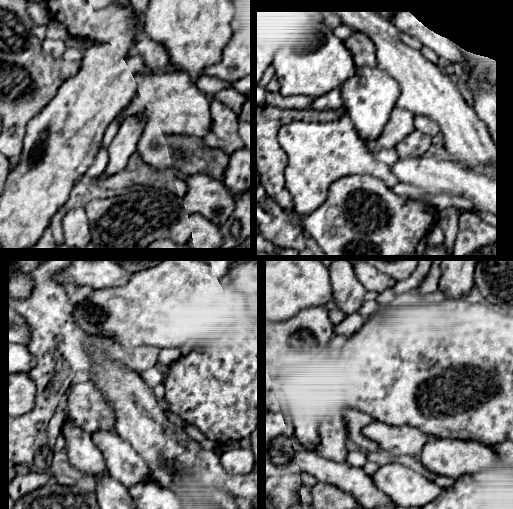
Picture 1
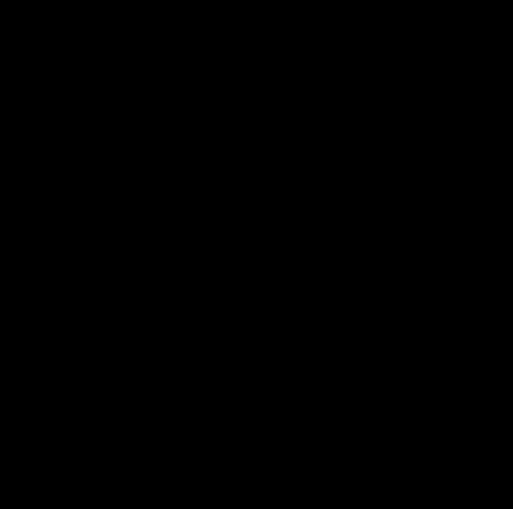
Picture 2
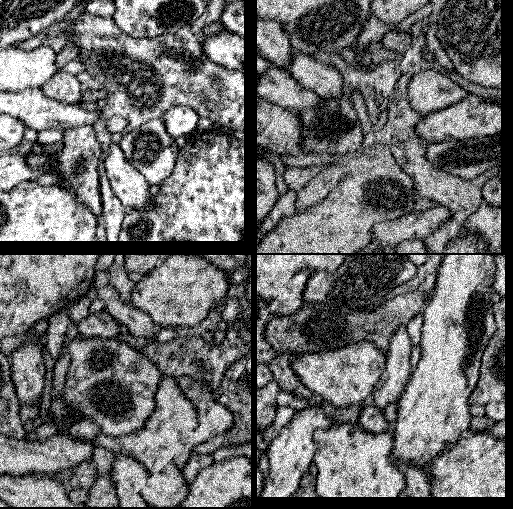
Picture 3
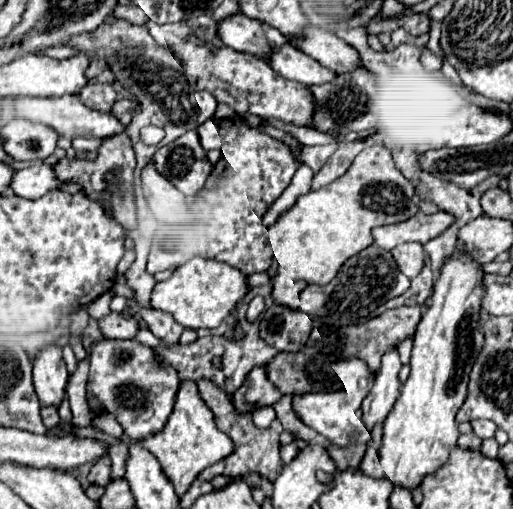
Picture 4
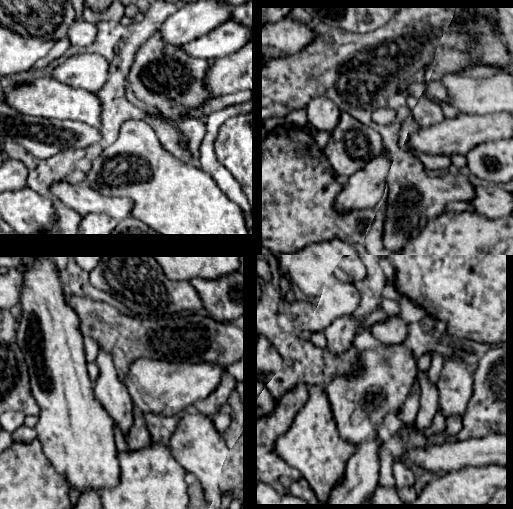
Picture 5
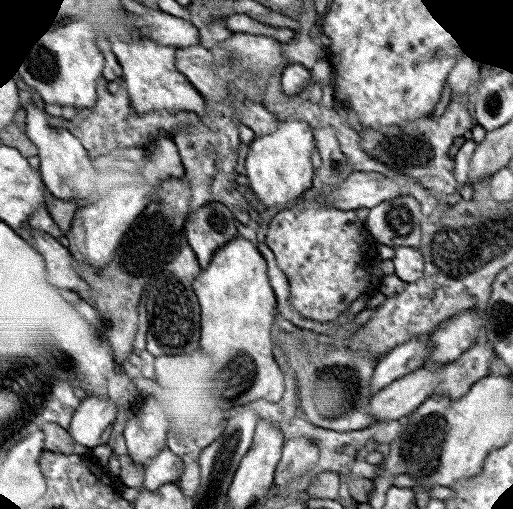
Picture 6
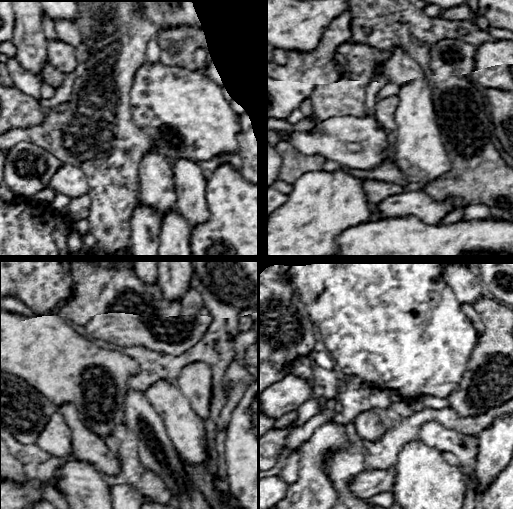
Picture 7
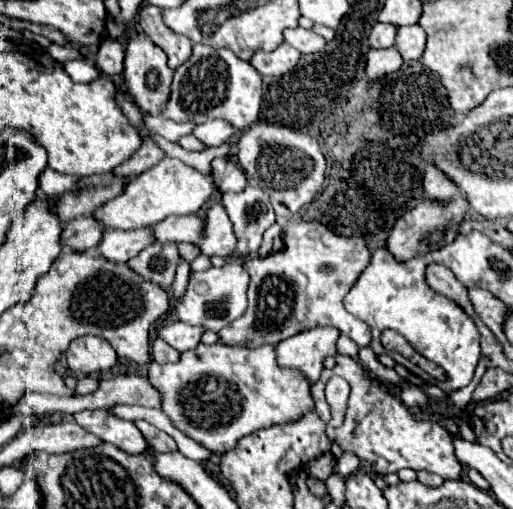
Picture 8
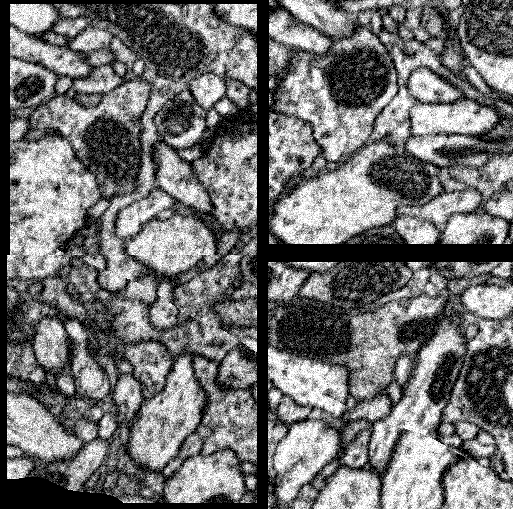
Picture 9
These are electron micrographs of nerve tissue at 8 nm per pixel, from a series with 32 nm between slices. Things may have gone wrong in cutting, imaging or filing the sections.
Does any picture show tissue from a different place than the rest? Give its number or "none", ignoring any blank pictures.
8

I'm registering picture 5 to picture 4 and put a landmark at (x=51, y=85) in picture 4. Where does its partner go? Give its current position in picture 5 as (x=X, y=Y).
(x=473, y=104)

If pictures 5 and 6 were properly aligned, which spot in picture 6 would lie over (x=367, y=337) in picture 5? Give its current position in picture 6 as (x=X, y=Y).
(x=276, y=98)

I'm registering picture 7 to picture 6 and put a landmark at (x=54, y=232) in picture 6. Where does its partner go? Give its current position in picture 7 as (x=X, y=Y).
(x=398, y=189)

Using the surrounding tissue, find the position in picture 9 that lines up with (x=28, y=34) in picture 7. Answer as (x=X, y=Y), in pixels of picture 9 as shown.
(x=59, y=59)

